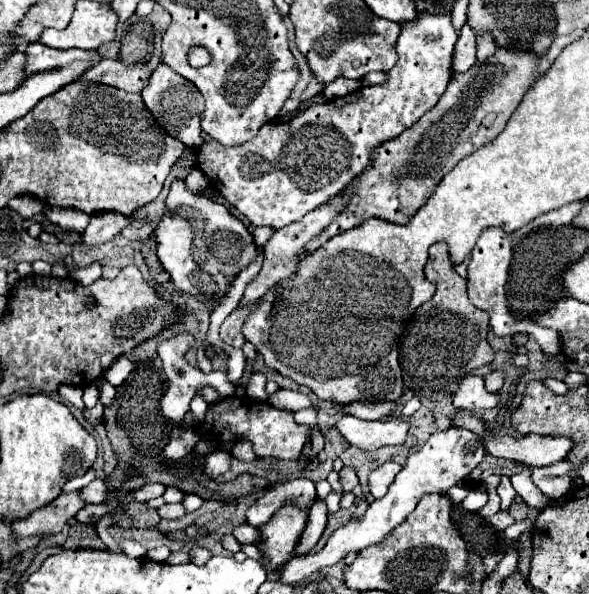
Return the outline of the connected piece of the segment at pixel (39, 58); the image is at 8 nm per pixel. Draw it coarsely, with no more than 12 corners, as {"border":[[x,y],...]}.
{"border":[[28,44],[24,74],[102,58],[96,50],[52,50]]}

